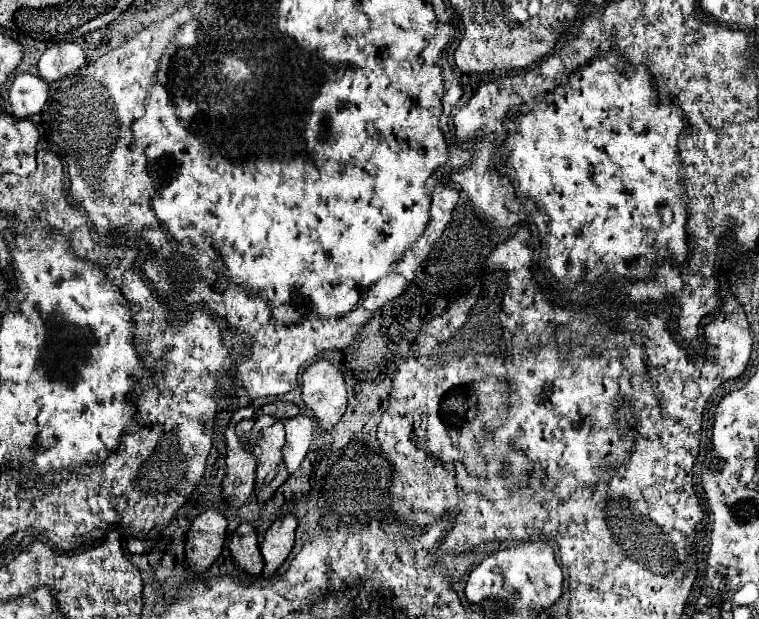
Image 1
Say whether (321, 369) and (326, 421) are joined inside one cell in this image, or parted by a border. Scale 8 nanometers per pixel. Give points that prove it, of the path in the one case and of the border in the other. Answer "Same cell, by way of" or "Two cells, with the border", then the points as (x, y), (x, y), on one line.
Same cell, by way of (323, 382)

